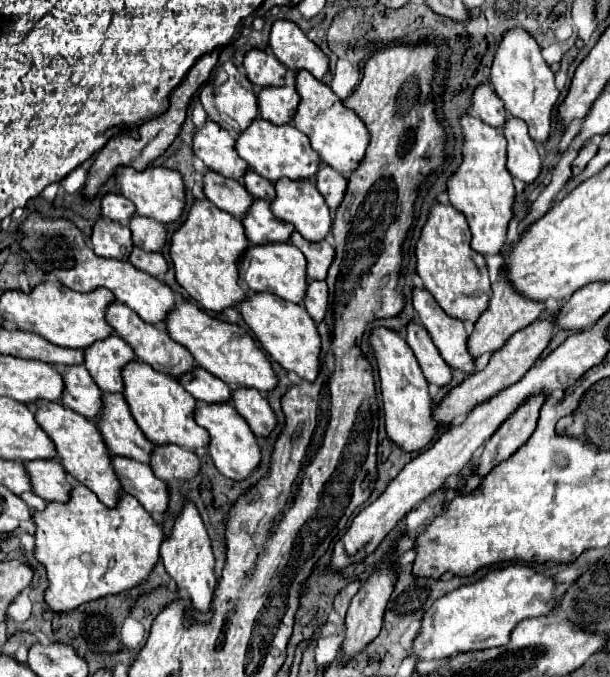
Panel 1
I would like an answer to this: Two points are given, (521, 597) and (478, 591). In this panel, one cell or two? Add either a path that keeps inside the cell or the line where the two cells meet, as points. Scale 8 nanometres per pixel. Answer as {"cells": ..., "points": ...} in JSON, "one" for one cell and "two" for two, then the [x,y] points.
{"cells":"one","points":[[503,603]]}

